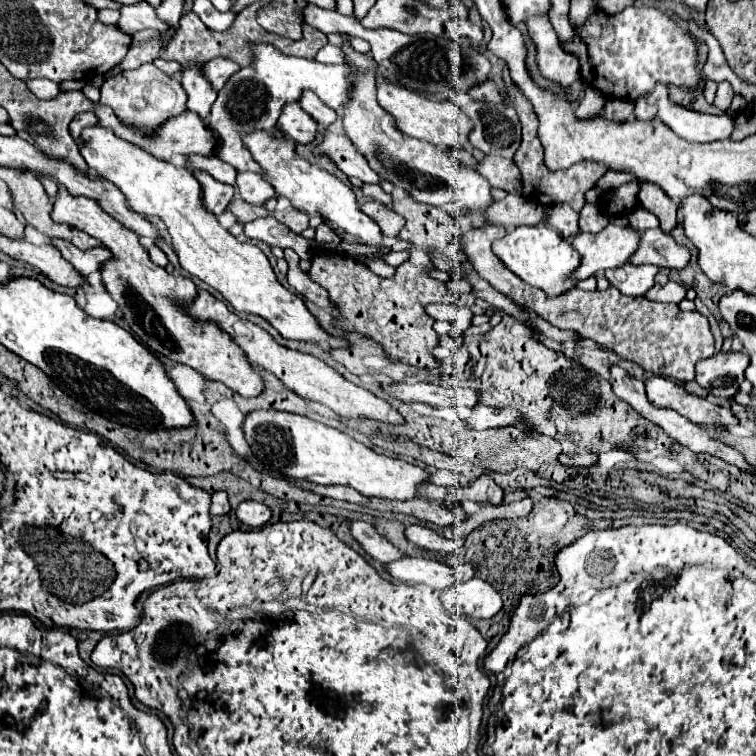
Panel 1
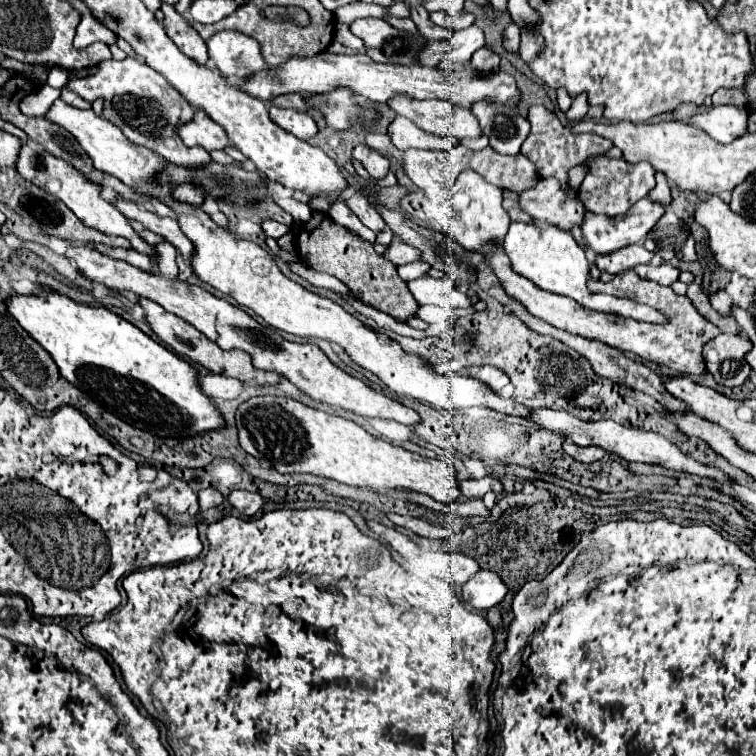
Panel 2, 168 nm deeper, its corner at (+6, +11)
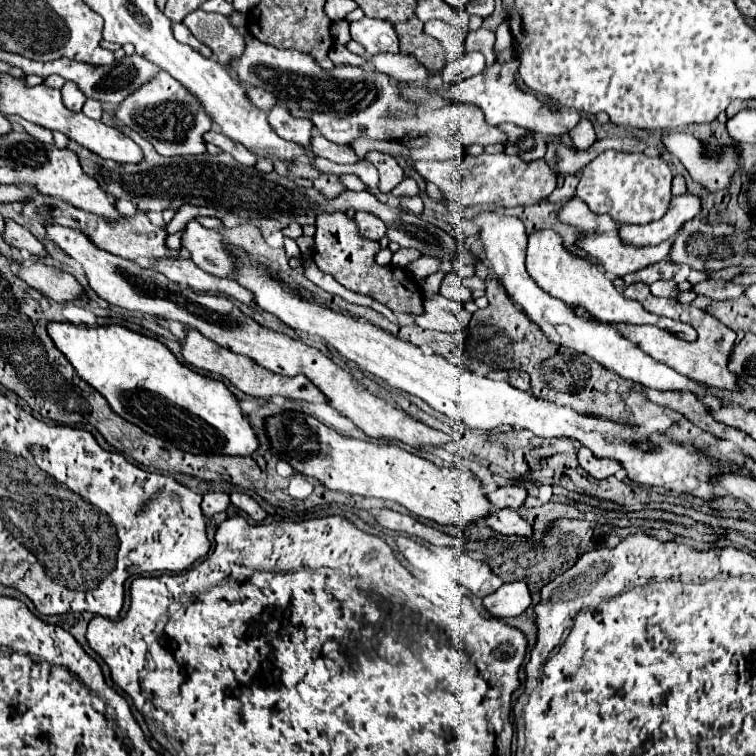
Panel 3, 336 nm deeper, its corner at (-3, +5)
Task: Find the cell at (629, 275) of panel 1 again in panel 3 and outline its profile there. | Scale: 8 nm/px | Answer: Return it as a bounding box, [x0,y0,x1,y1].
[577,235,671,277]

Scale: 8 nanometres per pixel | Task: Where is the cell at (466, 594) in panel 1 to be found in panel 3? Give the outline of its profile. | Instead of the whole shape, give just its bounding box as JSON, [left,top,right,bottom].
[483,581,531,619]

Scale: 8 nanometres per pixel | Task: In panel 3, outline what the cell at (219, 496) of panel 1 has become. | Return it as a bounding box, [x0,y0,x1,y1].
[201,493,231,517]

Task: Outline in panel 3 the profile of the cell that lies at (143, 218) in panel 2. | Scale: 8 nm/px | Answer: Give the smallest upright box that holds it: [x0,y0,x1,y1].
[181,219,233,277]

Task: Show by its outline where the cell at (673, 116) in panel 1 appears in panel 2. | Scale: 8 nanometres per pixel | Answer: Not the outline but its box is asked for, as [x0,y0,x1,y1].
[692,105,748,143]

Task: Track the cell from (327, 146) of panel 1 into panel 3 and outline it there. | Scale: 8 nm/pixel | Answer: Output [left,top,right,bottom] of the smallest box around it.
[365,151,405,193]

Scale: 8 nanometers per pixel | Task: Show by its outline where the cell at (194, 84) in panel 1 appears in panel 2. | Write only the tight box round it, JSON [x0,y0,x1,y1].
[162,5,208,65]

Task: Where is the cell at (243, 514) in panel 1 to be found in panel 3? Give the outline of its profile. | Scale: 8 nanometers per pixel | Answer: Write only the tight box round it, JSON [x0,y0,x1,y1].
[231,493,267,523]

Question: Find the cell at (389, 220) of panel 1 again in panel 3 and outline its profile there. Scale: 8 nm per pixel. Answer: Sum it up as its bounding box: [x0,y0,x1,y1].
[353,211,387,241]

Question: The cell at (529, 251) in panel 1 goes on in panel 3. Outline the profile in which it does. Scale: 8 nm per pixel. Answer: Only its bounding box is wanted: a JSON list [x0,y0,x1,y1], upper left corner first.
[527,229,697,341]

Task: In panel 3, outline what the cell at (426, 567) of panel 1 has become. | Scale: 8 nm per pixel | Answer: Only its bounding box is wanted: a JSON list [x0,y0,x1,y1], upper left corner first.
[459,555,503,597]

